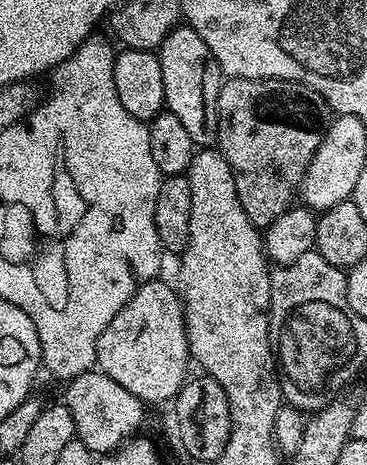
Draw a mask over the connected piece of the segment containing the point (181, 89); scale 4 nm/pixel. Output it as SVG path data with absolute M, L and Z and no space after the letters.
M178 26L169 31L167 38L163 38L159 55L163 66L165 108L175 114L175 118L179 118L194 146L216 145L219 130L217 103L223 73L214 56L209 55L207 42L203 42L203 38L199 38L193 28Z

